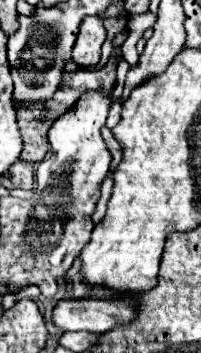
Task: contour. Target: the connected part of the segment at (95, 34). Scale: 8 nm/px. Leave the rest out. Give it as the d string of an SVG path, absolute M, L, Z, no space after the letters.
M86 16L78 32L78 40L72 48L72 60L82 68L96 66L100 60L100 48L104 40L106 40L106 30L102 26L102 18Z

